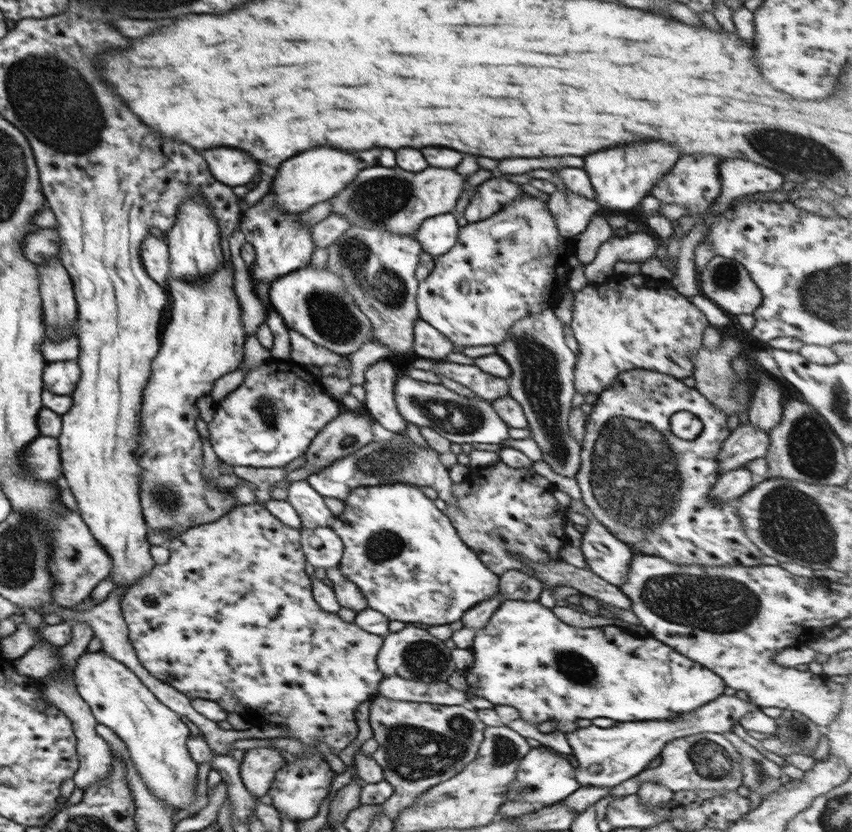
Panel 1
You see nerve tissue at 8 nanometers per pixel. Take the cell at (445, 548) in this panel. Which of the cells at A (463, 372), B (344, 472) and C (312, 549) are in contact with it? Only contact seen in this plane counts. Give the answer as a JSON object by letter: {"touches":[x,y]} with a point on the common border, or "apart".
{"A":"apart","B":{"touches":[381,485]},"C":{"touches":[341,543]}}

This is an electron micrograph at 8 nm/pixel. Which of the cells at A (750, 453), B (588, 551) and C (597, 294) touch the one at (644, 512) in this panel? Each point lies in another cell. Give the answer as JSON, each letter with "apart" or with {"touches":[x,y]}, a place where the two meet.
{"A":{"touches":[719,451]},"B":{"touches":[603,525]},"C":{"touches":[640,368]}}

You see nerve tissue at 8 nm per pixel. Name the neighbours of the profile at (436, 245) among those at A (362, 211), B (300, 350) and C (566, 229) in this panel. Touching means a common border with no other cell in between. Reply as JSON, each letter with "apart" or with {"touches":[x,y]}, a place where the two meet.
{"A":{"touches":[431,217]},"B":"apart","C":"apart"}

